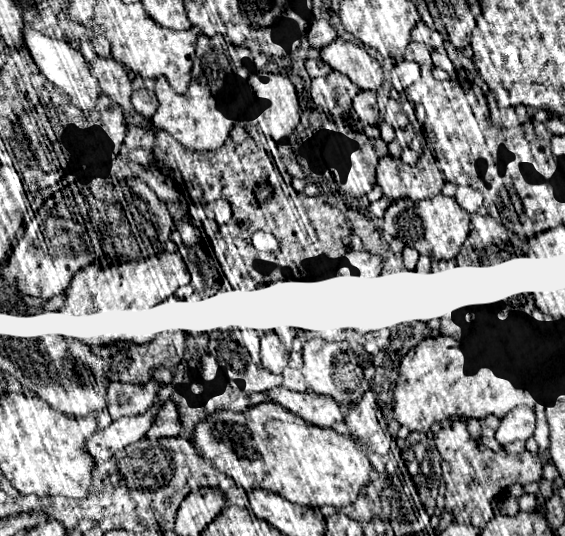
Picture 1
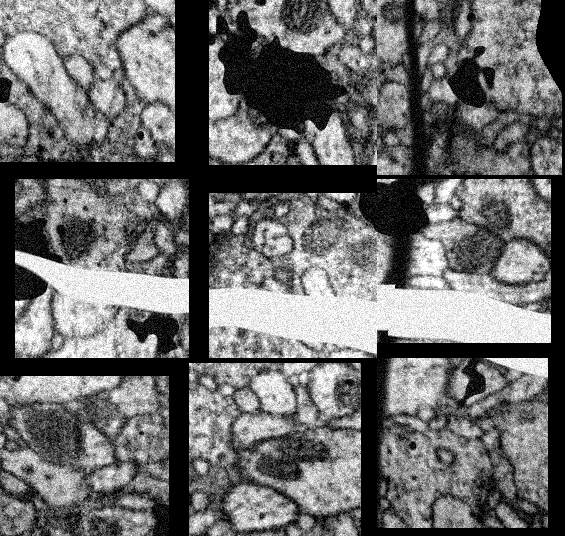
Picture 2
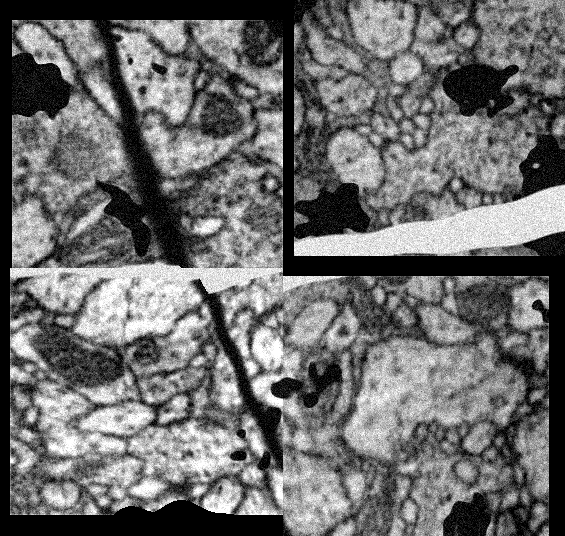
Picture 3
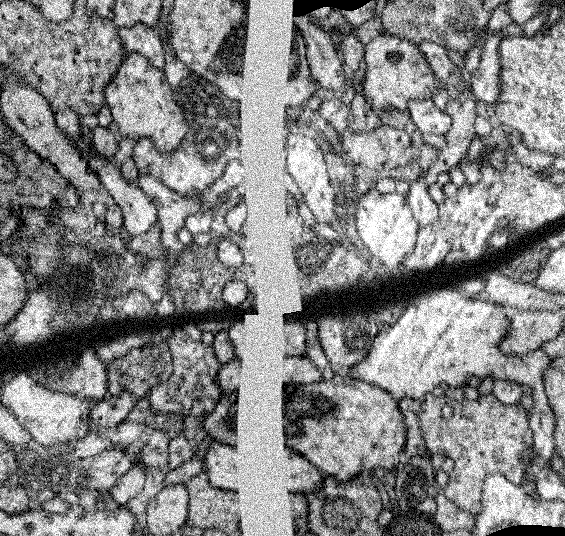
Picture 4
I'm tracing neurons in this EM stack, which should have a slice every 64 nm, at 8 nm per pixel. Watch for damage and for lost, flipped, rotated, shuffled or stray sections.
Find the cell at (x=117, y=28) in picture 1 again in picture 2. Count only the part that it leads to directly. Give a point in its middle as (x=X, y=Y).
(x=160, y=62)

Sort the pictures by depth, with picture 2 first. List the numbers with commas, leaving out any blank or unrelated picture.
2, 4, 3, 1

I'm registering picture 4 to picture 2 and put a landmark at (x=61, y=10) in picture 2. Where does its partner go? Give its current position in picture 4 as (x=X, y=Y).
(x=55, y=67)

